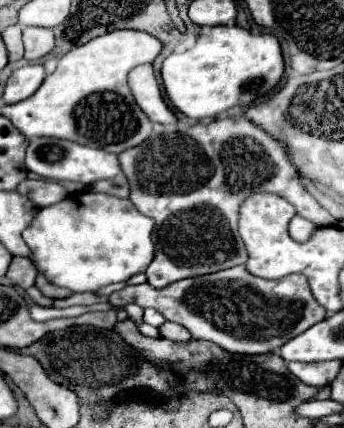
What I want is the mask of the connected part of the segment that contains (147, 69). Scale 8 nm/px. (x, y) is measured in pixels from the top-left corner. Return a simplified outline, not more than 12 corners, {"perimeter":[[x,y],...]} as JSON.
{"perimeter":[[149,63],[129,73],[135,103],[155,123],[175,123]]}

